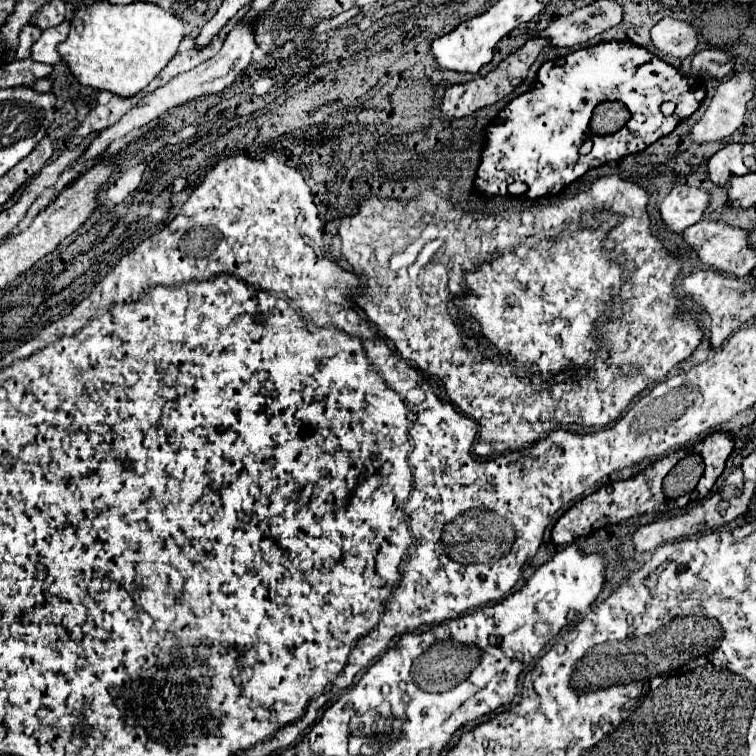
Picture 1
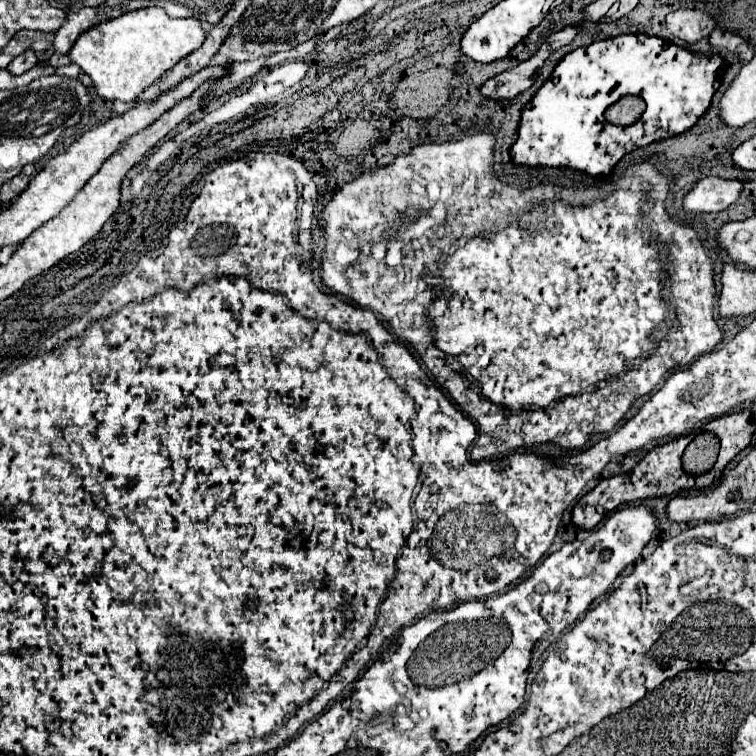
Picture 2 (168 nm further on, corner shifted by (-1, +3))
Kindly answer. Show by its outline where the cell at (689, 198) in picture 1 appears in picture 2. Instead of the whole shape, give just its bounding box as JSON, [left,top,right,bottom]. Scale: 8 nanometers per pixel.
[684,176,742,212]

